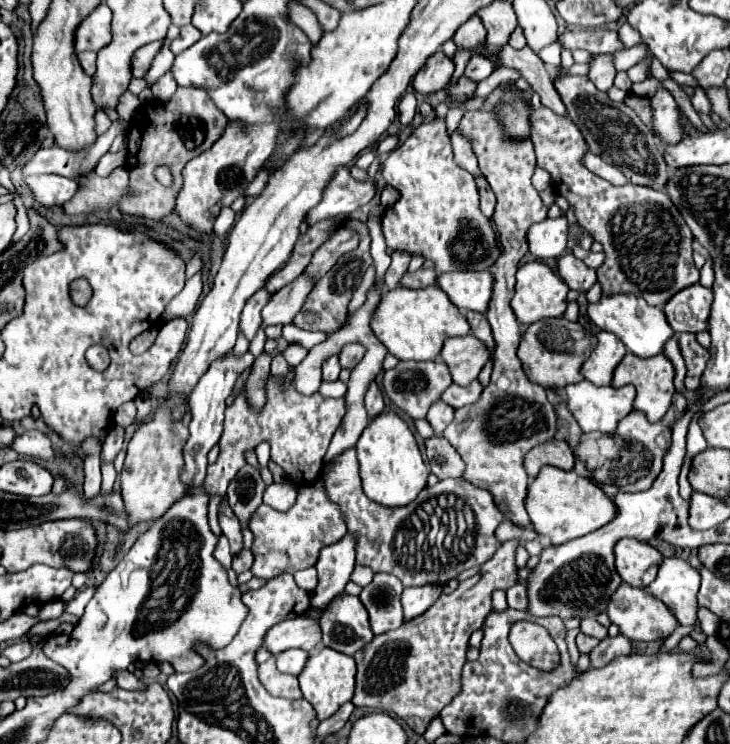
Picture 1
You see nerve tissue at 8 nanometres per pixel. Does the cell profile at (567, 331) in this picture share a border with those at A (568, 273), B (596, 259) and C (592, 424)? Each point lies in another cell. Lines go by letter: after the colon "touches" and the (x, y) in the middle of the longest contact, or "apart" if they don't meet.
A: apart
B: apart
C: touches (573, 382)

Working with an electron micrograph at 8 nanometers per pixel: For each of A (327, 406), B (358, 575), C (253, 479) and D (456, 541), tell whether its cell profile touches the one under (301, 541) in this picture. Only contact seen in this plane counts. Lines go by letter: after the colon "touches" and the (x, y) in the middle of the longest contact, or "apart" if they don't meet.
A: touches (310, 482)
B: apart
C: touches (253, 514)
D: touches (334, 502)

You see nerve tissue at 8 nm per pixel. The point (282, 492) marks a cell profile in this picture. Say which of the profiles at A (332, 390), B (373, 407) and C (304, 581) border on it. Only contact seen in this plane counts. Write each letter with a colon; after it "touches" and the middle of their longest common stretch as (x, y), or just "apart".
A: apart
B: apart
C: apart

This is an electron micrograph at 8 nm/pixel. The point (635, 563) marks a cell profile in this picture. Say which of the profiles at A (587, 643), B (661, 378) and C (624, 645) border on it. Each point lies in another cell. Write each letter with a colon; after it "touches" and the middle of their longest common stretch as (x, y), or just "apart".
A: apart
B: apart
C: apart

